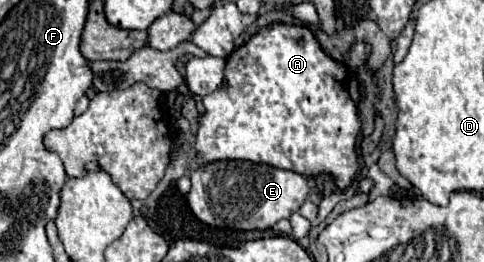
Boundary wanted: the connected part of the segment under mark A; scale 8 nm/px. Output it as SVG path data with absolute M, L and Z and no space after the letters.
M274 23L260 29L246 45L236 49L224 71L224 87L204 97L206 113L200 119L196 133L196 165L218 159L246 159L254 163L268 163L278 169L290 169L308 177L330 173L338 189L346 189L360 169L356 153L356 137L362 129L358 115L360 85L346 65L328 57L312 31L298 25Z

